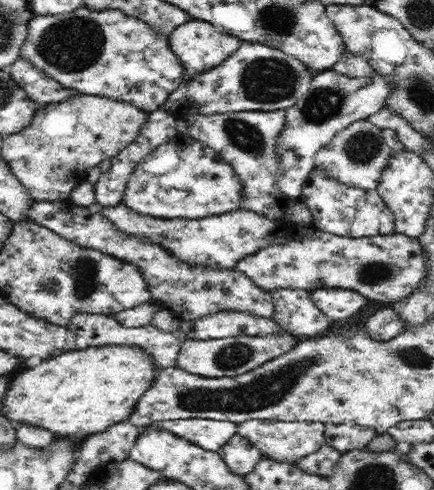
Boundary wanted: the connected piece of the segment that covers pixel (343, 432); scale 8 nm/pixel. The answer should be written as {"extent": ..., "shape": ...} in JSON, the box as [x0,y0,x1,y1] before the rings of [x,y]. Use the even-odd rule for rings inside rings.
{"extent":[325,423,379,453],"shape":[[[356,423],[327,424],[325,440],[340,453],[351,449],[362,449],[379,433],[375,428],[363,427]]]}

